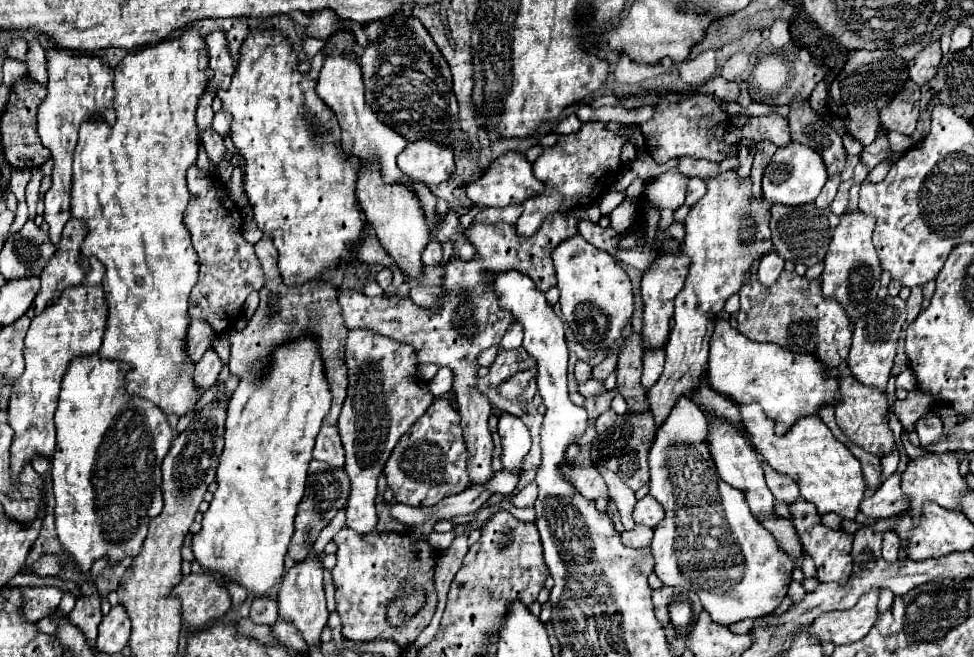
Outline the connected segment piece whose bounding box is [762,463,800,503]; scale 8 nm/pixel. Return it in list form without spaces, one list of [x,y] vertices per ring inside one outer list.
[[[762,463],[762,469],[764,469],[764,475],[766,475],[766,483],[768,483],[768,487],[770,487],[770,491],[776,499],[780,499],[784,503],[792,503],[800,495],[800,489],[792,479],[780,475],[768,463]]]

